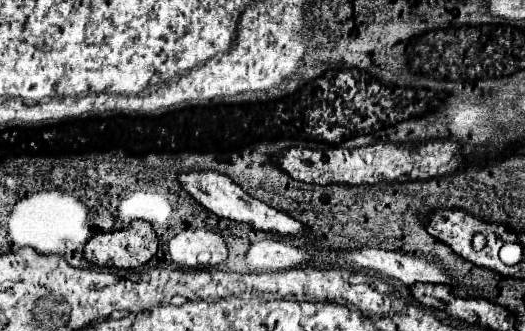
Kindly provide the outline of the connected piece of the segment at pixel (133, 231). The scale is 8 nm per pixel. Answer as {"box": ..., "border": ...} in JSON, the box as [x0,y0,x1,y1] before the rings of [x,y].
{"box":[85,222,157,268],"border":[[[133,222],[125,230],[101,232],[85,244],[85,260],[95,266],[139,268],[157,252],[157,236],[147,222]]]}

